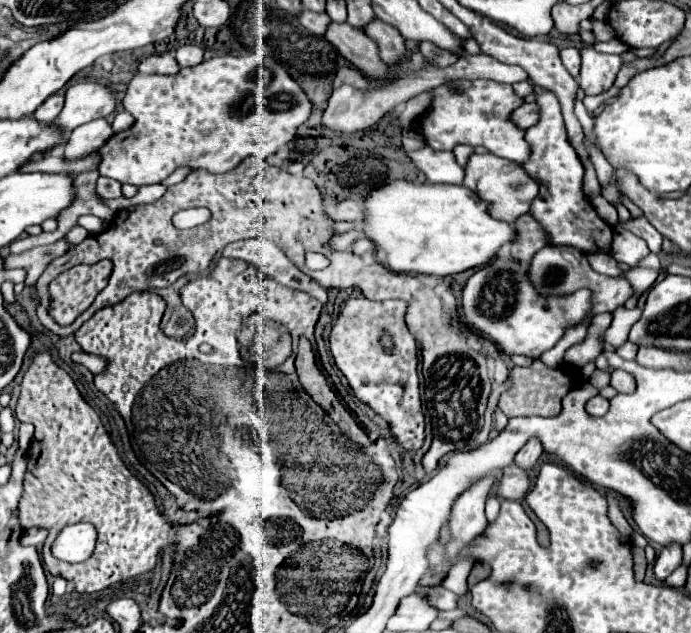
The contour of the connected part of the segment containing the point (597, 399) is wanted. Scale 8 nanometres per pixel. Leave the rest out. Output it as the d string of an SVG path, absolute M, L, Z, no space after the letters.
M596 394L594 398L590 398L588 404L586 404L586 412L590 416L604 416L606 410L608 410L608 400L604 396L600 396L600 394Z

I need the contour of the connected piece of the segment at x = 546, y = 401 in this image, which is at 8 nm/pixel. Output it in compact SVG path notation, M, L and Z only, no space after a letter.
M534 360L534 364L528 368L514 366L512 386L500 396L502 410L506 412L508 418L514 418L514 416L558 416L562 412L562 398L574 386L576 374L578 372L570 366L546 368L540 360Z

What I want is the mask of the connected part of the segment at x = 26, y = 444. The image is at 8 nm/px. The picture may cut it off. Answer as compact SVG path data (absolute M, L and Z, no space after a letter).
M20 424L20 430L18 430L18 446L20 448L30 448L30 442L32 442L32 436L34 436L34 426L32 424Z

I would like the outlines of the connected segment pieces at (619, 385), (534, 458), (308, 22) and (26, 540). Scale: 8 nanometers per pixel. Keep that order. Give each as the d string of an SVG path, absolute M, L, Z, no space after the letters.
M614 370L610 384L612 384L618 392L626 392L626 394L634 392L634 388L636 388L634 376L632 376L630 372L624 372L624 370Z
M530 438L530 440L528 440L528 444L526 444L526 446L522 446L522 450L516 454L514 462L516 462L520 468L530 470L530 468L538 462L538 458L540 458L540 454L542 454L542 452L544 452L542 442L538 442L536 438Z
M302 10L302 16L298 16L298 20L314 36L324 36L326 30L328 30L328 26L332 24L332 20L330 20L328 14L316 14L316 12L310 12L310 10Z
M30 528L22 536L22 544L38 546L38 544L44 544L46 538L48 538L48 530L44 530L44 528Z

